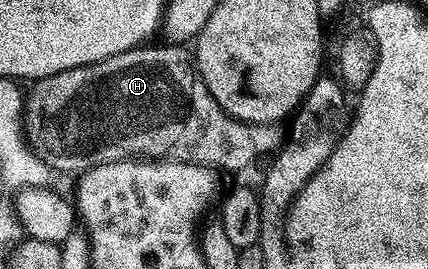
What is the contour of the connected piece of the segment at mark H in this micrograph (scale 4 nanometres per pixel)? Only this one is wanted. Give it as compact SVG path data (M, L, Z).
M146 43L137 49L129 49L120 55L112 55L103 61L97 61L84 67L72 67L68 71L60 71L51 77L44 77L41 81L33 82L31 93L27 92L24 97L24 136L31 149L34 150L39 159L51 170L59 169L62 173L74 173L81 175L87 169L103 165L104 163L116 163L117 161L133 161L135 159L149 159L151 161L182 161L193 165L209 165L215 171L222 169L246 169L257 157L262 157L265 153L273 154L282 148L284 136L282 137L281 124L275 123L248 123L247 121L237 121L222 110L220 103L208 91L204 79L198 73L197 64L192 60L192 53L185 44L182 43Z

